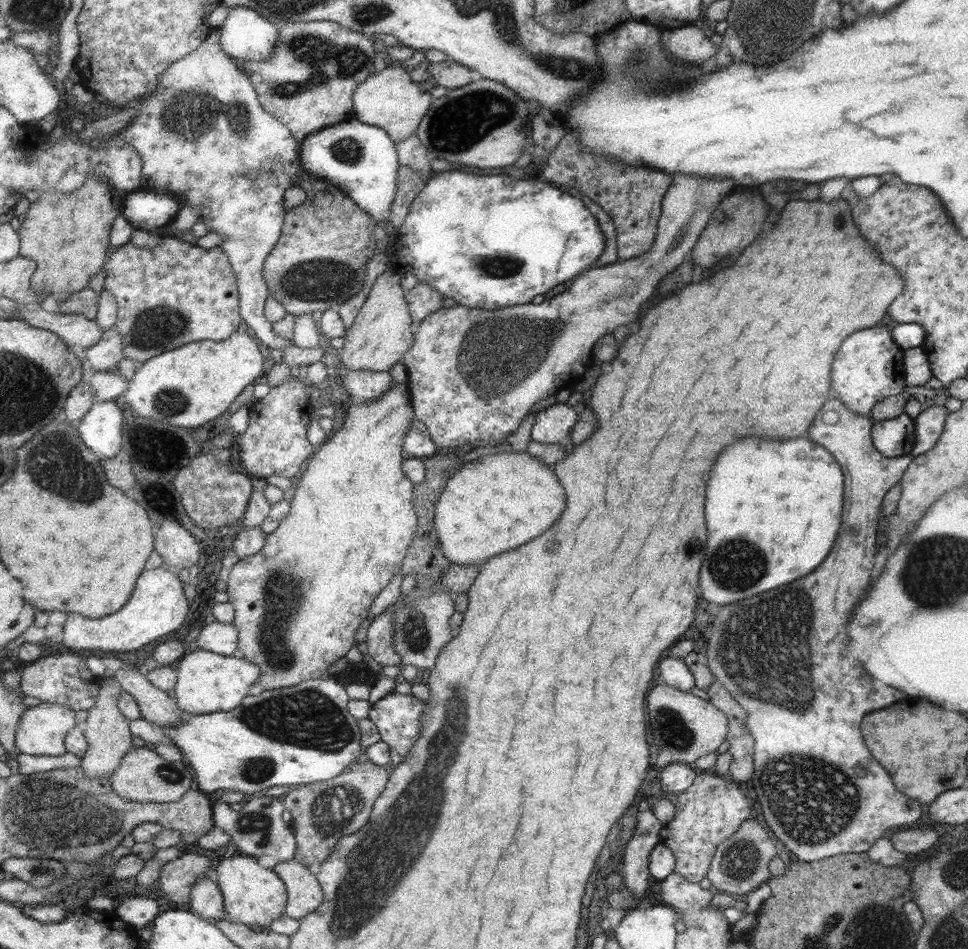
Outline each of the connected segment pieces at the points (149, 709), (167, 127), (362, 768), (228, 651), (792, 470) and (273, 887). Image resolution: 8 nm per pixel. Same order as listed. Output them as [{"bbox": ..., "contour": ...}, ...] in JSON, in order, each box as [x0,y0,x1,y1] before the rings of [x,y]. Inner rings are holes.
[{"bbox":[112,668,191,728],"contour":[[[137,668],[120,669],[112,675],[120,680],[124,691],[132,694],[141,710],[142,718],[146,721],[168,728],[191,717],[190,713],[180,710],[174,697],[171,698],[166,691],[154,686]]]},{"bbox":[123,33,305,350],"contour":[[[217,33],[208,36],[207,40],[193,53],[170,65],[164,73],[160,73],[159,84],[154,89],[154,92],[139,102],[142,105],[140,106],[140,110],[138,110],[138,115],[132,120],[132,124],[128,124],[123,131],[126,135],[125,142],[131,144],[132,149],[142,159],[142,186],[140,190],[153,191],[156,188],[162,188],[162,190],[166,190],[169,194],[174,194],[176,198],[179,198],[184,206],[201,207],[199,221],[204,222],[205,228],[209,232],[216,232],[216,234],[228,236],[228,239],[224,239],[220,243],[220,247],[230,256],[231,266],[235,267],[236,279],[238,280],[238,288],[240,290],[240,306],[242,307],[240,314],[243,315],[244,322],[249,326],[250,332],[256,334],[271,349],[284,350],[288,346],[295,345],[291,339],[284,340],[284,338],[278,338],[273,330],[273,323],[268,322],[266,317],[266,302],[268,296],[271,295],[271,291],[268,288],[266,279],[262,275],[262,266],[264,266],[264,261],[267,260],[268,254],[271,254],[272,249],[277,244],[283,230],[284,220],[288,212],[283,203],[286,192],[288,189],[298,186],[299,181],[302,180],[305,174],[303,164],[300,161],[301,155],[298,154],[298,148],[301,148],[301,145],[298,144],[299,140],[295,139],[295,135],[291,133],[288,126],[280,122],[279,118],[276,118],[259,100],[256,100],[256,92],[252,88],[251,79],[248,78],[246,73],[242,74],[238,70],[238,66],[226,56],[226,51],[220,48]],[[246,114],[248,114],[248,140],[230,140],[230,138],[234,138],[236,132],[242,134],[242,136],[236,136],[236,138],[246,138]]]},{"bbox":[281,759,390,867],"contour":[[[365,759],[352,762],[336,778],[287,790],[288,794],[281,799],[285,810],[291,812],[290,827],[296,841],[294,859],[306,867],[324,862],[340,838],[354,835],[367,825],[375,802],[387,788],[390,778],[390,768]]]},{"bbox":[198,624,238,656],"contour":[[[232,624],[206,625],[198,636],[198,649],[223,656],[238,655],[238,630]]]},{"bbox":[700,438,844,604],"contour":[[[744,438],[734,442],[732,446],[728,446],[724,450],[724,454],[720,454],[720,462],[716,462],[716,470],[712,470],[712,482],[708,482],[708,558],[704,558],[704,570],[700,570],[700,596],[708,602],[714,604],[730,604],[730,602],[738,602],[744,600],[748,596],[756,596],[760,592],[772,590],[776,586],[788,584],[800,576],[810,574],[818,564],[824,562],[824,558],[830,554],[832,544],[838,536],[840,530],[840,516],[844,510],[844,476],[842,476],[842,468],[839,461],[835,458],[827,447],[823,447],[820,443],[806,438],[792,438],[792,440],[762,440],[762,438]]]},{"bbox":[216,853,286,929],"contour":[[[237,853],[222,860],[216,870],[229,919],[241,921],[250,928],[268,929],[272,921],[282,917],[286,908],[286,883],[273,869],[262,867],[255,857]]]}]

